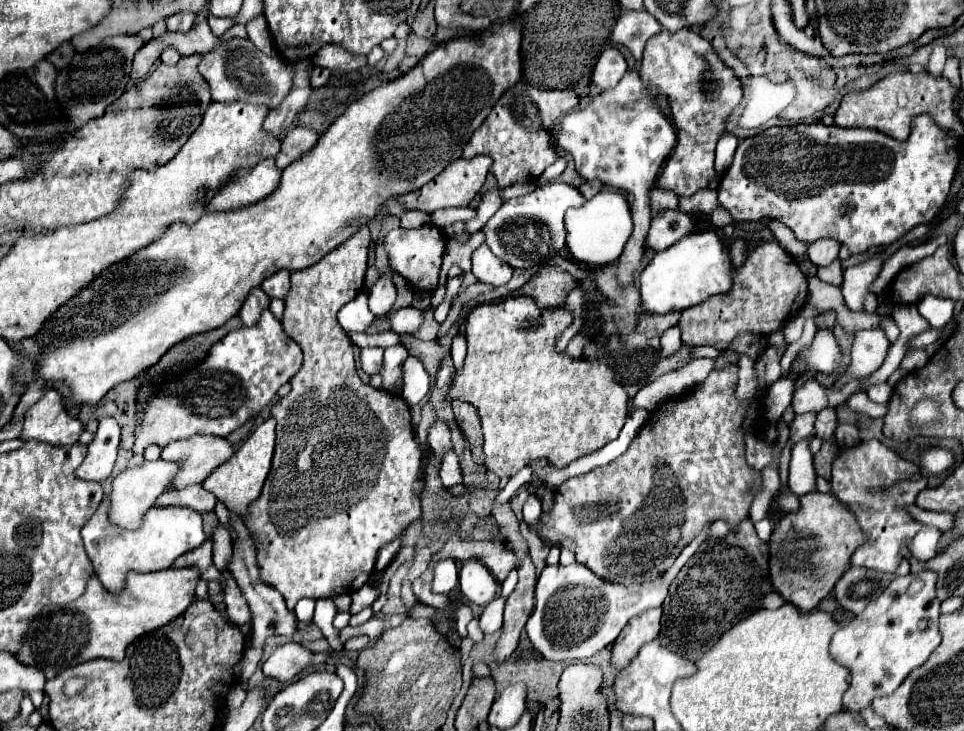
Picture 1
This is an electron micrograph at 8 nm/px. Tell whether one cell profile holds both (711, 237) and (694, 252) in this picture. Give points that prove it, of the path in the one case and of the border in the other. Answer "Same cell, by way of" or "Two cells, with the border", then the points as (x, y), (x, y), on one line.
Same cell, by way of (697, 241)

